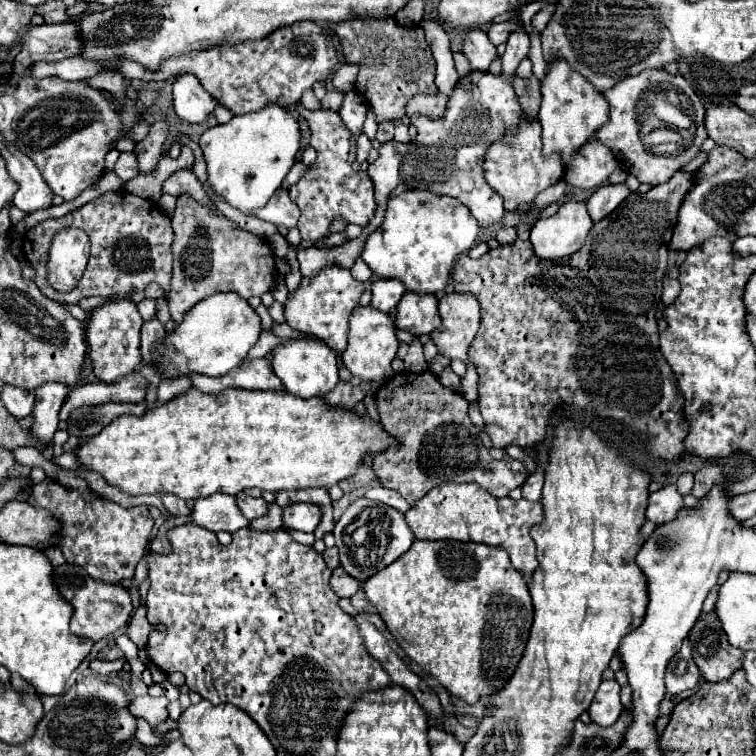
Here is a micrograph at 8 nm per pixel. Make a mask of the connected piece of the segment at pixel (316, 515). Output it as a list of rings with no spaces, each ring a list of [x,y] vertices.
[[[295,503],[283,509],[285,529],[297,529],[303,533],[313,533],[321,521],[321,507],[315,503]]]

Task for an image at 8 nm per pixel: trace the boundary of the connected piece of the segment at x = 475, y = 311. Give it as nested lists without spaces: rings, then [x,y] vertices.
[[[447,293],[439,299],[441,327],[431,333],[447,359],[467,359],[467,349],[479,329],[479,303],[471,293]]]

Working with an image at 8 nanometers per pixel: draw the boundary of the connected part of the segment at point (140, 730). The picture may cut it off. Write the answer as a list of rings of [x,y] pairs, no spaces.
[[[137,717],[137,731],[135,731],[135,737],[137,737],[143,745],[147,745],[147,747],[159,745],[159,743],[163,741],[161,737],[157,737],[157,735],[153,733],[153,727],[151,727],[143,717]]]

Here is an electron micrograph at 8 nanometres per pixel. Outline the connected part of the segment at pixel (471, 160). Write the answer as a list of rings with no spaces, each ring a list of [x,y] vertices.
[[[525,3],[517,5],[513,11],[511,11],[511,21],[519,23],[515,31],[509,33],[509,39],[507,39],[507,51],[503,53],[503,77],[495,77],[491,73],[471,73],[467,77],[463,77],[459,81],[459,85],[455,87],[453,95],[449,97],[449,103],[447,103],[447,113],[443,117],[443,121],[431,121],[429,117],[411,117],[411,123],[419,123],[419,139],[411,141],[411,143],[397,143],[397,141],[389,141],[389,143],[383,143],[381,149],[379,149],[379,159],[373,161],[369,165],[369,177],[373,179],[373,187],[375,187],[375,203],[377,203],[377,211],[375,215],[371,217],[371,221],[363,227],[363,233],[357,237],[357,239],[351,239],[347,243],[343,243],[341,247],[333,247],[333,249],[327,249],[327,251],[299,251],[297,253],[297,261],[301,265],[301,275],[303,277],[313,277],[319,269],[327,269],[327,267],[333,267],[333,265],[339,265],[343,269],[351,269],[355,259],[361,255],[361,249],[363,249],[363,241],[367,241],[367,237],[381,225],[383,221],[383,213],[385,213],[385,205],[389,201],[389,195],[391,191],[399,185],[399,183],[405,183],[407,187],[411,189],[425,189],[425,191],[431,191],[435,195],[451,195],[455,199],[459,199],[465,207],[469,207],[471,215],[477,219],[479,227],[489,227],[493,223],[499,223],[505,209],[503,209],[503,197],[491,189],[491,185],[485,181],[483,177],[483,161],[485,161],[485,153],[487,153],[487,147],[493,143],[493,141],[499,141],[503,139],[505,131],[511,129],[519,129],[519,123],[523,119],[523,109],[519,105],[519,99],[509,83],[509,77],[515,73],[515,65],[507,65],[507,63],[517,63],[521,59],[527,57],[529,53],[529,35],[525,31],[525,25],[521,21],[521,9],[525,7]]]

